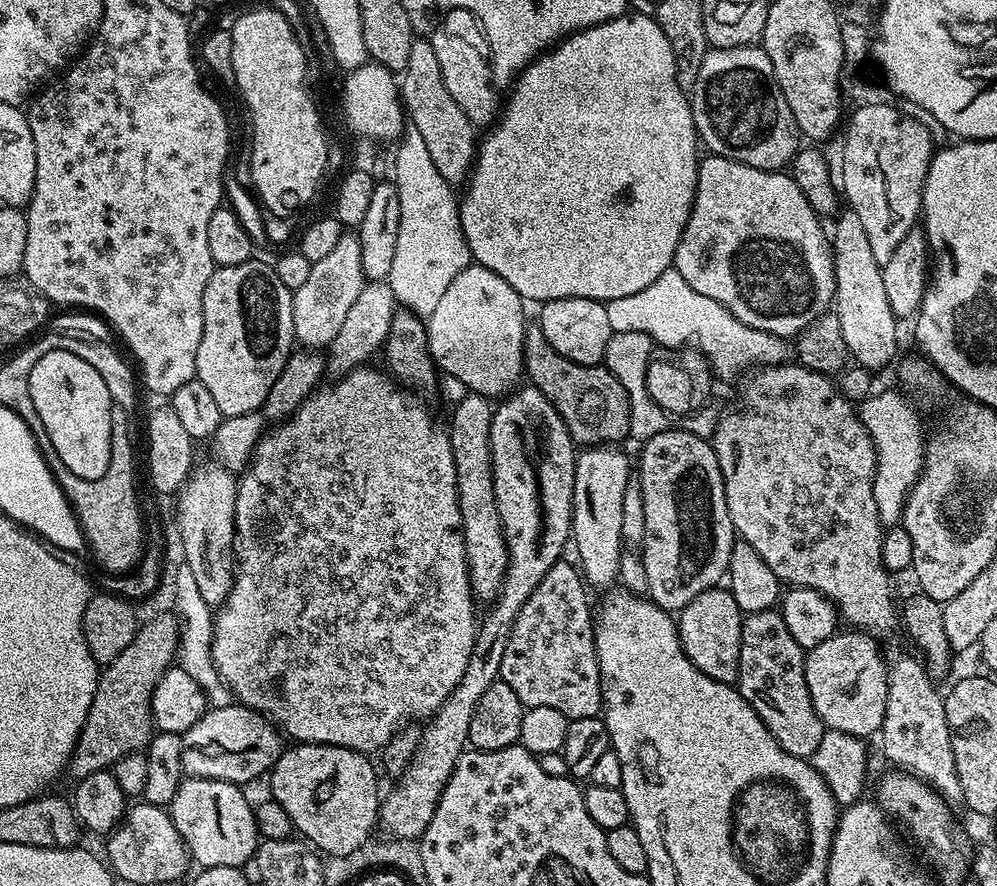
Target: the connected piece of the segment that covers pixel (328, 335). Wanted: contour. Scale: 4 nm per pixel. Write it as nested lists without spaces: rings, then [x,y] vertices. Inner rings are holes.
[[[345,231],[337,244],[312,264],[306,282],[292,292],[292,335],[295,343],[308,350],[327,349],[328,344],[334,342],[351,304],[357,300],[358,294],[362,294],[365,283],[360,237],[355,231]]]

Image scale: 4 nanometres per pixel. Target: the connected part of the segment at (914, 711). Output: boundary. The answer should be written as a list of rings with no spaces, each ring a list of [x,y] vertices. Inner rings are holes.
[[[904,656],[901,660],[892,660],[888,666],[888,689],[886,690],[886,714],[878,733],[879,739],[884,739],[884,756],[889,765],[899,771],[910,772],[925,780],[949,802],[962,801],[962,782],[958,782],[958,774],[954,766],[954,746],[950,746],[950,730],[946,722],[944,696],[935,688],[933,679],[919,659],[911,660]]]

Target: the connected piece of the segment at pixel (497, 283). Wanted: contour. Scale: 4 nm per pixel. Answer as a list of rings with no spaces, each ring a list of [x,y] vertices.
[[[473,263],[454,282],[450,282],[446,294],[438,306],[434,306],[434,314],[426,317],[428,329],[428,349],[432,354],[432,361],[437,369],[448,376],[453,376],[460,384],[465,384],[469,393],[476,393],[487,398],[503,398],[521,383],[525,375],[524,370],[524,321],[525,301],[494,270],[483,268],[482,265]]]

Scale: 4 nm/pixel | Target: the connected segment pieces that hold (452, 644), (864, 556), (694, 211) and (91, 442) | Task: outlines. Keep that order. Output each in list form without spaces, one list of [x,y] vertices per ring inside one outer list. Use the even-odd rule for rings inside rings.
[[[361,366],[339,377],[329,388],[321,387],[312,393],[291,416],[279,421],[273,430],[265,431],[256,443],[256,450],[239,477],[236,486],[236,543],[234,545],[234,579],[228,599],[219,605],[212,621],[212,657],[218,674],[223,678],[229,693],[245,708],[254,711],[272,721],[277,729],[289,741],[302,744],[329,744],[339,748],[349,748],[355,752],[372,754],[372,751],[382,750],[394,738],[394,734],[401,728],[413,722],[424,722],[436,715],[437,710],[450,698],[450,694],[458,682],[462,682],[462,674],[466,674],[466,662],[470,662],[470,654],[474,650],[474,638],[478,627],[477,601],[472,594],[470,578],[468,577],[468,563],[466,562],[466,546],[464,545],[464,531],[462,530],[462,514],[460,513],[460,499],[456,485],[456,467],[454,466],[454,451],[451,450],[451,438],[445,425],[432,424],[432,416],[428,408],[419,400],[415,391],[401,386],[387,371]]]
[[[799,362],[757,367],[748,378],[749,380],[744,384],[744,397],[740,400],[741,408],[737,412],[726,414],[724,412],[719,417],[716,430],[710,437],[712,449],[718,458],[718,466],[722,470],[722,482],[726,490],[726,506],[730,510],[732,527],[735,528],[737,537],[748,542],[750,546],[754,546],[754,550],[762,557],[762,562],[766,562],[766,566],[770,566],[770,570],[774,570],[781,585],[818,590],[826,599],[836,605],[839,619],[843,623],[844,620],[848,623],[845,625],[877,638],[883,638],[895,624],[897,627],[898,604],[892,601],[892,584],[888,581],[890,573],[885,568],[882,558],[882,542],[886,529],[878,518],[878,502],[874,502],[874,494],[878,490],[876,447],[866,426],[860,421],[857,405],[841,394],[837,381],[833,377],[810,370]]]
[[[705,155],[696,170],[696,197],[678,242],[675,270],[700,294],[720,302],[738,322],[795,338],[833,307],[836,275],[829,233],[787,171],[764,172],[725,156]]]
[[[53,352],[44,356],[32,372],[32,401],[38,418],[49,434],[66,470],[78,474],[79,478],[98,479],[112,461],[114,429],[112,409],[114,401],[110,390],[102,382],[101,375],[90,363],[80,364],[78,356],[64,356],[64,352]]]

